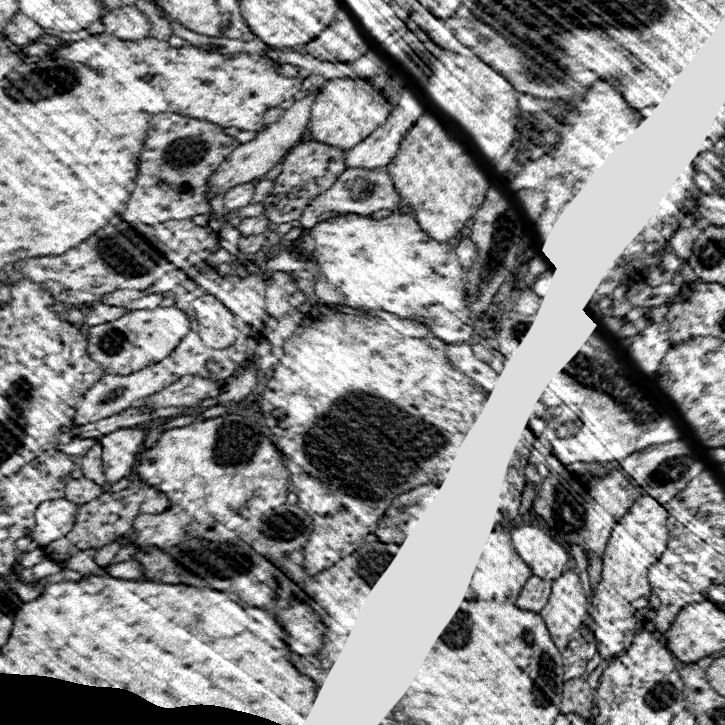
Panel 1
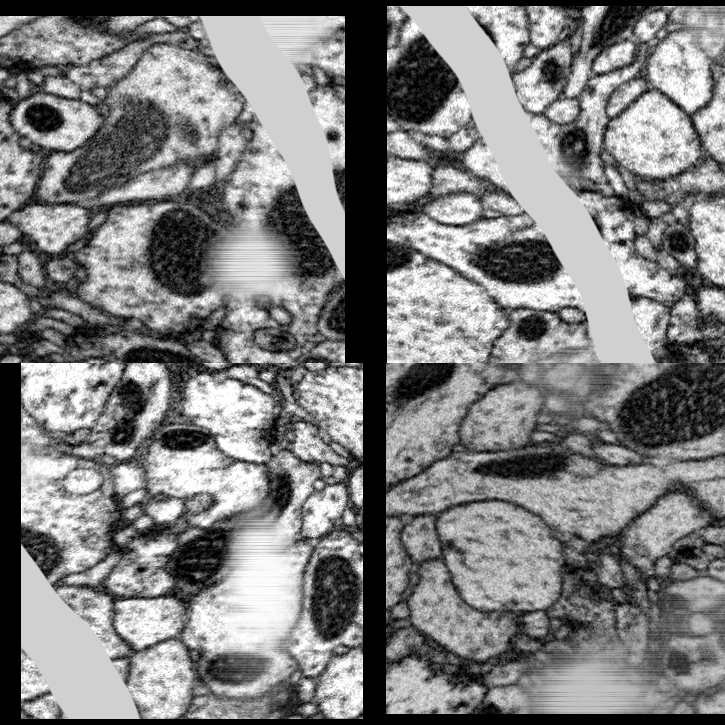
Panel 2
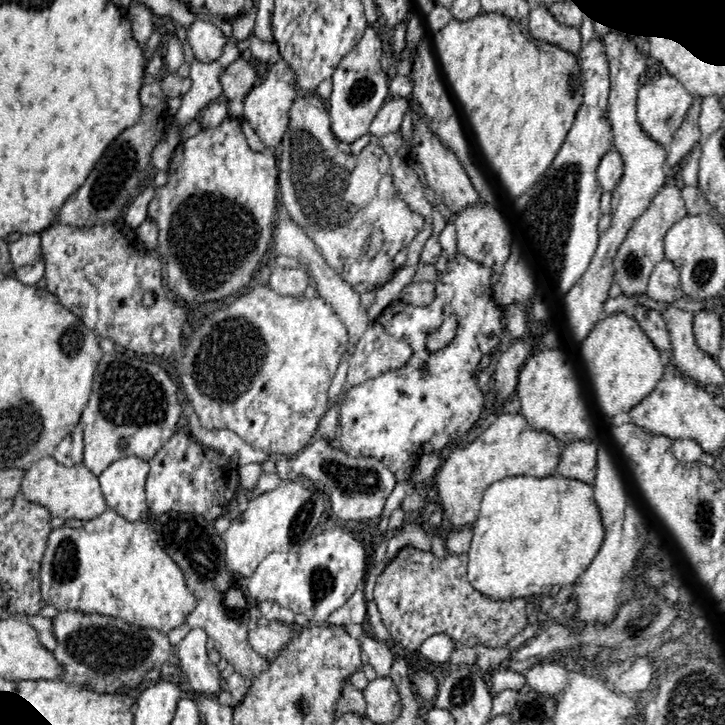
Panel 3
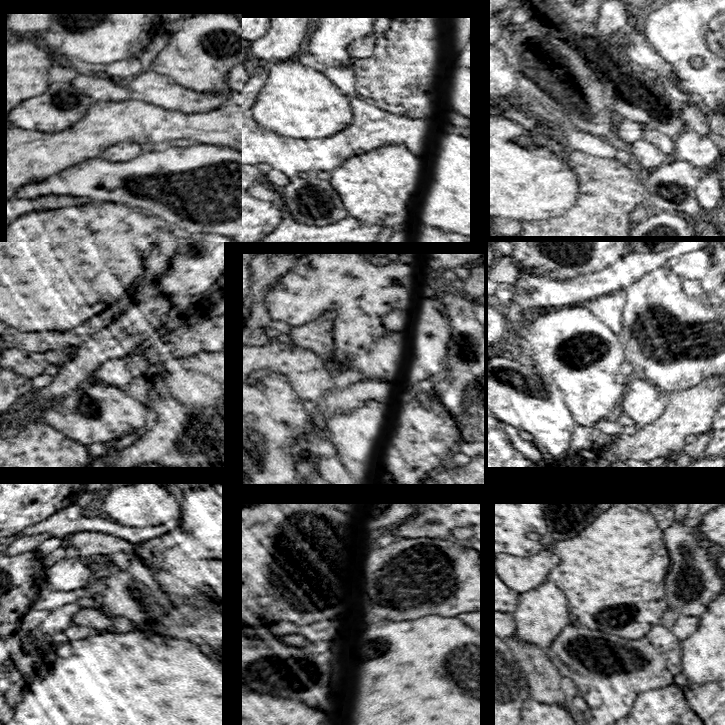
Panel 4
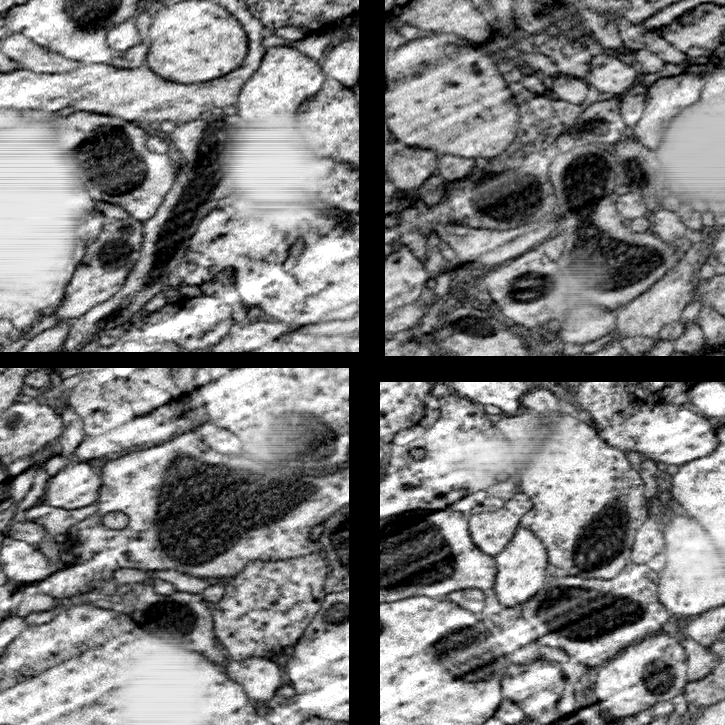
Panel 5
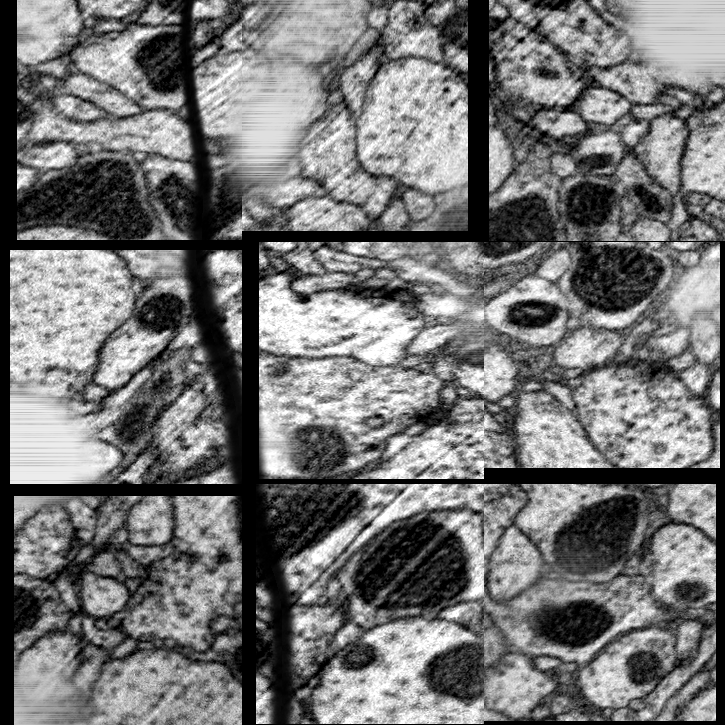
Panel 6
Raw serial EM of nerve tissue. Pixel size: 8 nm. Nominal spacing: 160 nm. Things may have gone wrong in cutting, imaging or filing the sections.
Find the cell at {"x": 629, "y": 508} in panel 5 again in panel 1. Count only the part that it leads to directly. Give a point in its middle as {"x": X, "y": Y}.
{"x": 619, "y": 607}

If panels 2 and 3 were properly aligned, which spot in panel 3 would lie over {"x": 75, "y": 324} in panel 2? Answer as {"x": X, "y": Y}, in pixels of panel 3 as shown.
{"x": 166, "y": 107}

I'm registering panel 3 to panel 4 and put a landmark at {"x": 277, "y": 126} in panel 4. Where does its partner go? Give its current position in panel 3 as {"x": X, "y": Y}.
{"x": 597, "y": 339}

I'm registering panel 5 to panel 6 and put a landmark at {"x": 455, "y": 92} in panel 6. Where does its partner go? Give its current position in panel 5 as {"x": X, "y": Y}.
{"x": 490, "y": 63}

